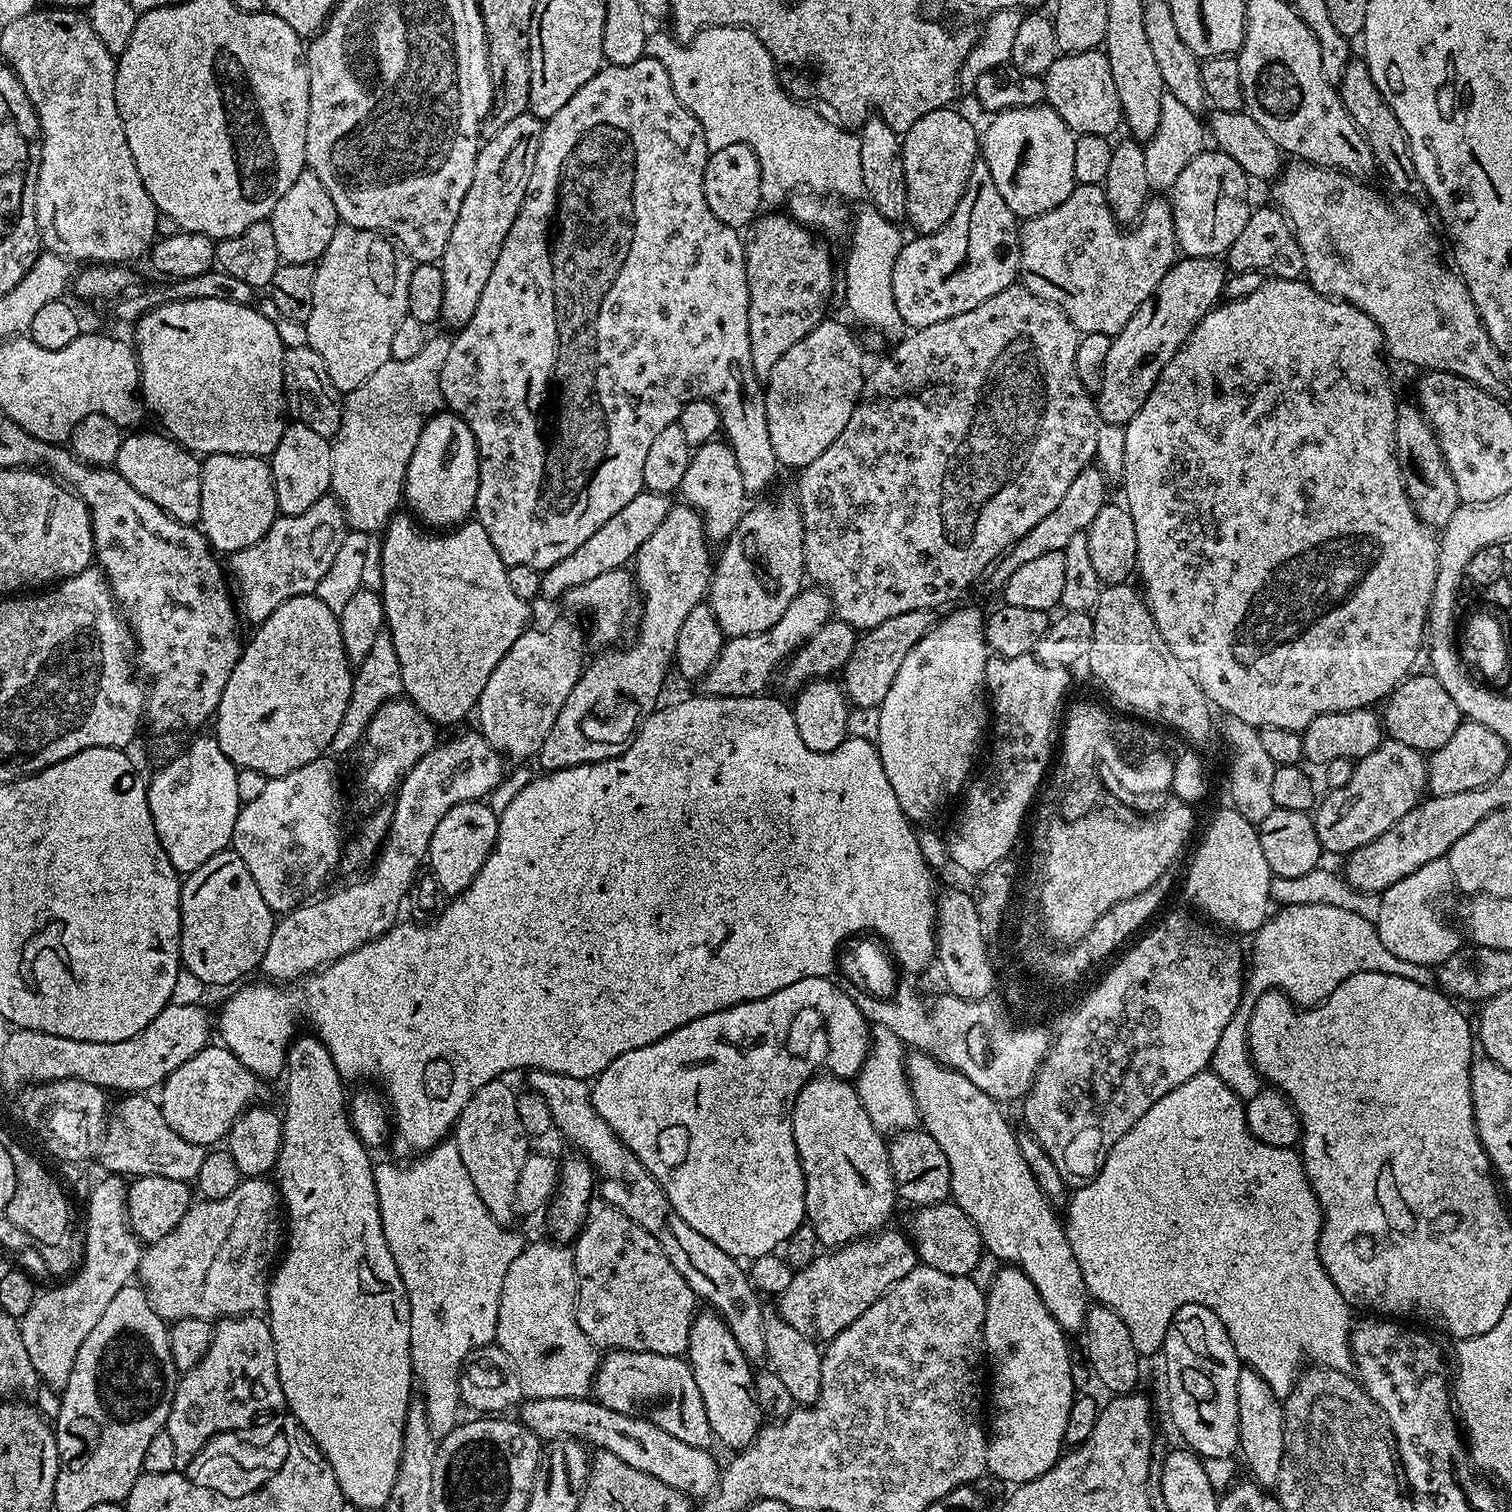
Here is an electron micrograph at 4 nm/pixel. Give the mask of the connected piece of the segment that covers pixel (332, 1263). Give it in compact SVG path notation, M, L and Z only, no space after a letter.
M314 1034L297 1035L292 1043L288 1045L288 1059L286 1061L286 1077L288 1081L284 1084L284 1108L282 1107L282 1123L284 1129L282 1130L282 1142L280 1143L280 1153L276 1159L276 1167L274 1169L274 1184L280 1193L282 1201L282 1212L286 1217L286 1243L282 1248L282 1255L279 1257L278 1263L275 1265L274 1271L268 1281L268 1306L266 1309L266 1319L270 1326L270 1334L274 1338L274 1350L278 1358L278 1378L282 1382L282 1394L284 1395L284 1402L287 1411L293 1416L297 1422L306 1429L310 1434L310 1438L320 1448L320 1452L326 1458L326 1462L330 1462L330 1470L334 1470L334 1478L338 1482L338 1486L342 1490L345 1501L349 1505L352 1504L356 1508L376 1508L376 1510L383 1509L391 1496L391 1491L394 1488L395 1479L398 1478L399 1460L402 1454L403 1444L403 1428L406 1422L406 1414L408 1405L414 1400L414 1377L412 1374L412 1359L410 1358L410 1302L408 1295L404 1289L402 1278L398 1274L398 1266L394 1262L394 1258L388 1249L386 1242L386 1234L382 1230L382 1218L378 1210L378 1194L376 1193L376 1173L374 1171L374 1160L371 1160L369 1149L364 1147L364 1143L360 1140L359 1134L352 1128L352 1118L350 1115L349 1105L346 1103L346 1092L344 1096L345 1081L338 1074L338 1070L334 1066L334 1058L326 1050L326 1046Z

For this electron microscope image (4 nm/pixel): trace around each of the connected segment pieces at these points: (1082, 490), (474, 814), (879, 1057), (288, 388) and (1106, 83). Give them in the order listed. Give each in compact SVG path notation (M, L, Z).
M1095 466L1084 468L1082 474L1078 474L1078 478L1074 478L1070 490L1066 490L1062 502L1058 502L1058 506L1054 510L1050 510L1050 514L1046 514L1046 518L1042 518L1042 522L1038 522L1038 526L1034 526L1034 530L1030 530L1030 534L1026 534L1018 543L1013 544L1007 552L1003 553L998 564L999 575L1006 577L1014 574L1014 570L1018 570L1018 566L1023 566L1033 558L1039 558L1042 554L1063 552L1066 542L1070 542L1070 538L1074 538L1076 532L1087 532L1088 527L1094 522L1094 518L1098 518L1098 510L1102 510L1102 506L1106 503L1104 487L1106 487L1106 481L1099 468Z
M481 799L464 801L454 806L446 812L442 822L434 826L426 864L427 867L432 867L431 879L445 897L451 898L459 892L465 892L478 874L478 870L482 870L486 858L496 844L499 821L497 809L492 809L488 802Z
M871 1025L870 1047L864 1065L854 1077L854 1087L862 1106L866 1106L866 1114L870 1114L870 1122L881 1134L895 1134L915 1129L918 1124L918 1113L912 1087L908 1084L908 1070L906 1067L906 1045L898 1038L898 1034L886 1030L886 1026Z
M307 344L285 348L282 358L282 374L284 375L284 402L287 415L292 416L291 419L295 423L310 426L310 430L322 434L322 438L331 441L338 434L339 427L342 425L344 401L338 386L334 386L334 381L330 379L330 374L326 371L326 362L322 362L322 358Z
M1103 51L1069 52L1057 55L1056 60L1042 77L1044 98L1049 108L1053 108L1066 122L1066 126L1077 136L1113 135L1116 127L1121 127L1122 113L1118 102L1118 90L1114 87L1114 74L1110 74L1110 62Z

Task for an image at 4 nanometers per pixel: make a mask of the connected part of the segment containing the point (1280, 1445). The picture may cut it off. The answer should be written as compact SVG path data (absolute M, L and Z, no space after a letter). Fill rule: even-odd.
M1244 1366L1238 1374L1239 1455L1244 1455L1247 1475L1265 1490L1275 1489L1284 1453L1284 1405L1254 1369Z

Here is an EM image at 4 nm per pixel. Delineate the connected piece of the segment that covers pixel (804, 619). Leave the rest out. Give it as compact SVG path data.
M808 586L801 590L800 593L792 599L790 606L786 606L786 614L774 622L766 630L758 634L749 636L734 636L724 641L724 649L720 652L720 657L710 666L710 670L705 674L704 679L699 681L698 688L706 696L759 696L765 691L764 688L772 680L772 675L777 675L778 669L787 661L792 653L796 652L803 646L833 615L832 597L827 592L816 586Z

